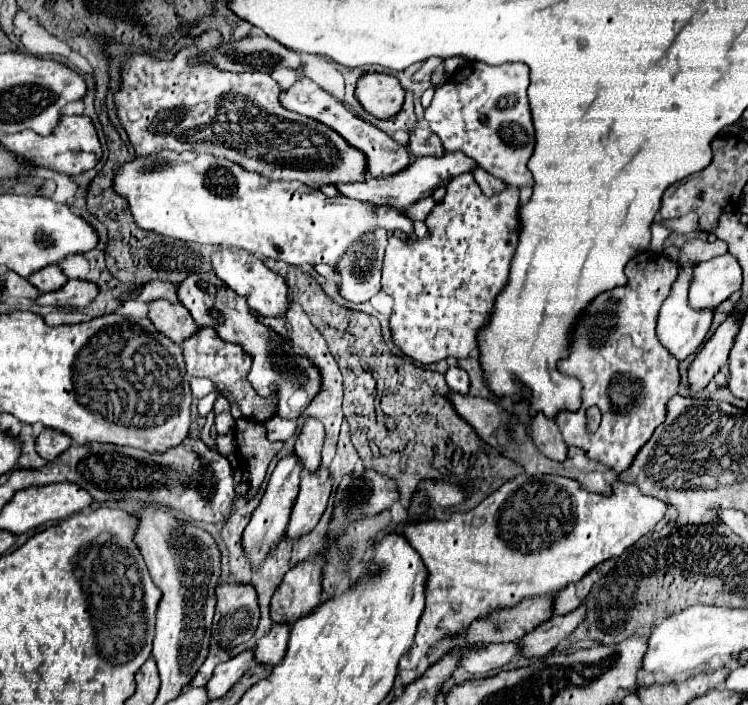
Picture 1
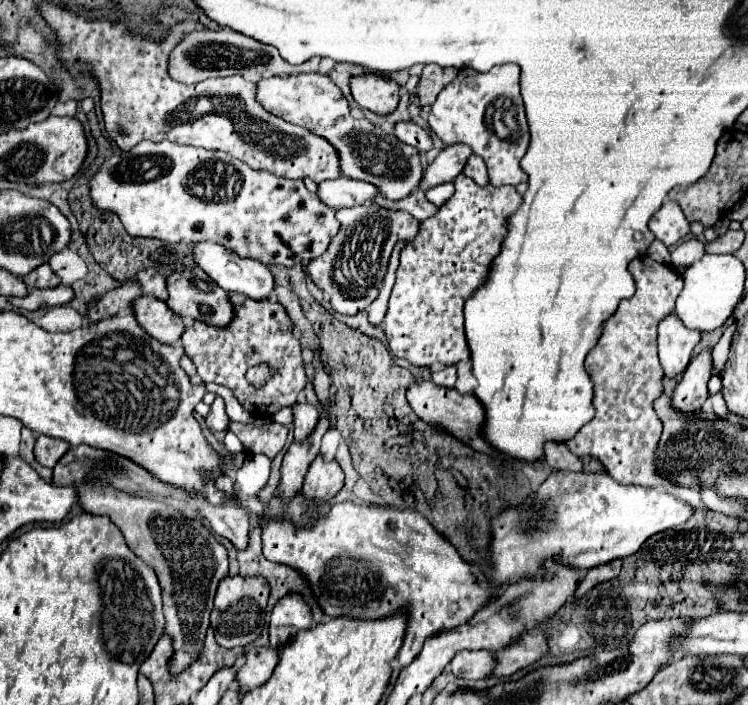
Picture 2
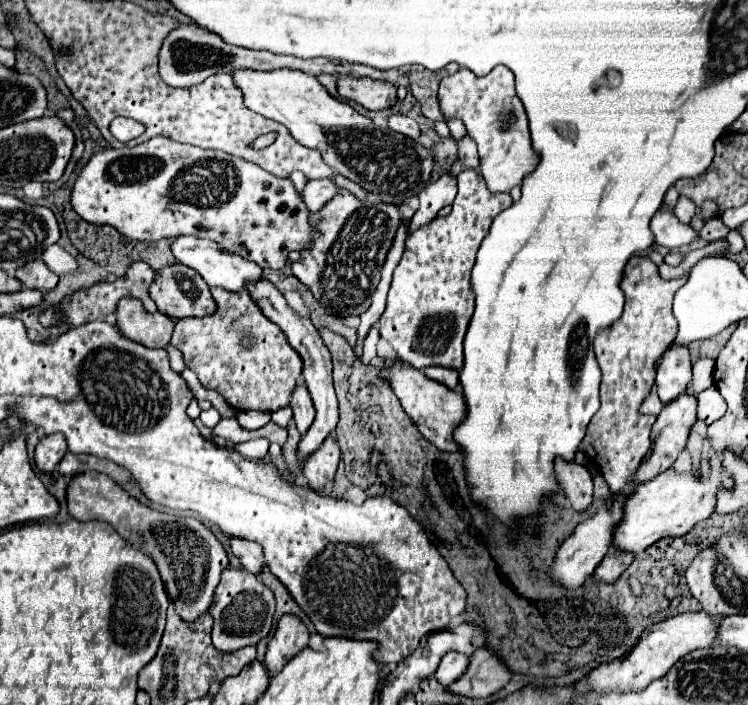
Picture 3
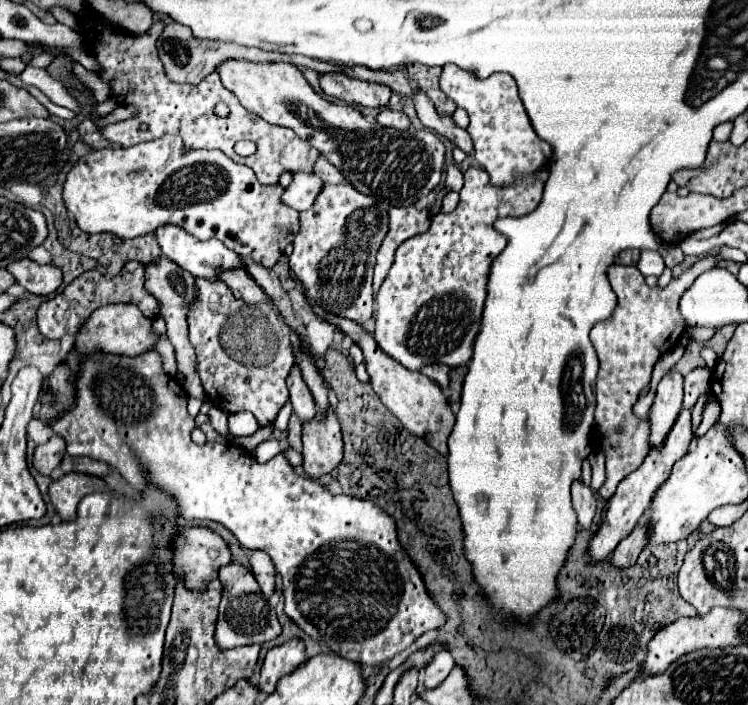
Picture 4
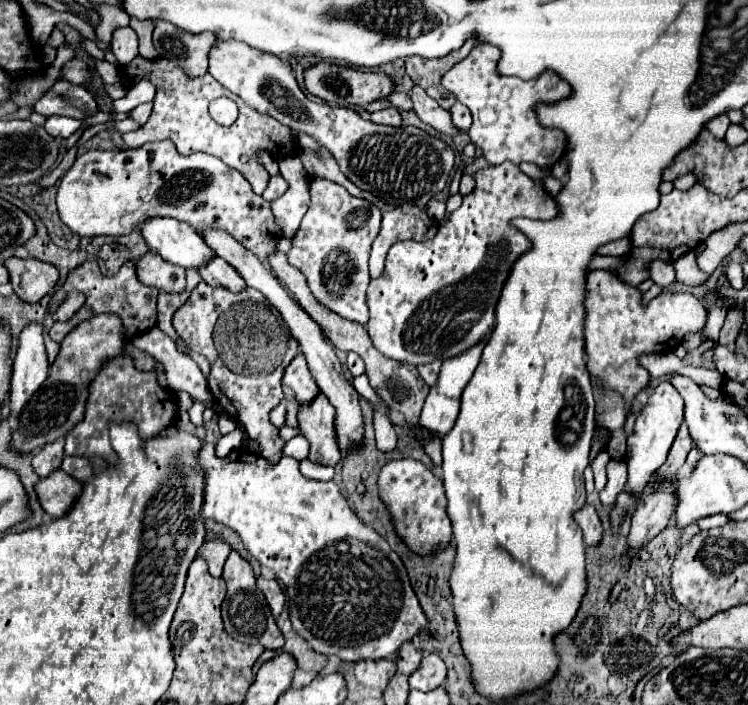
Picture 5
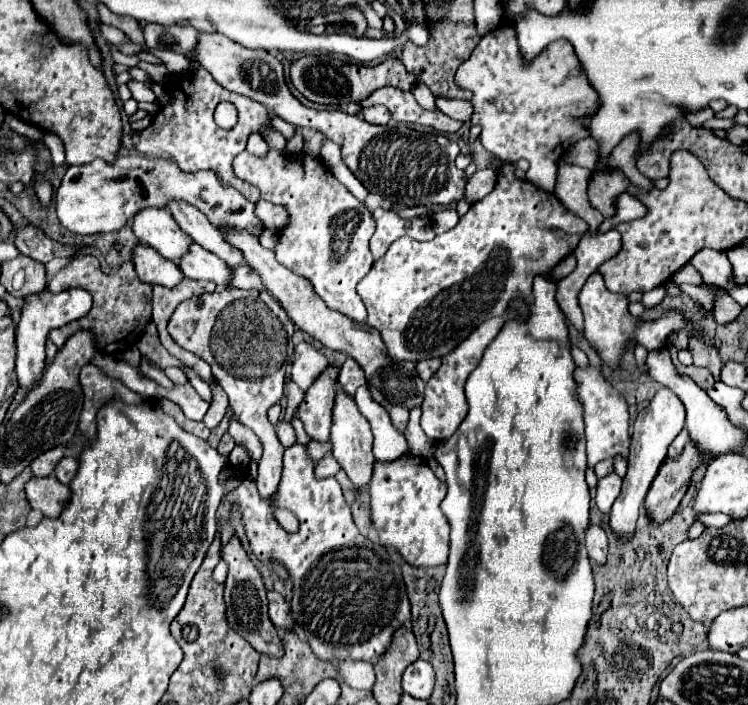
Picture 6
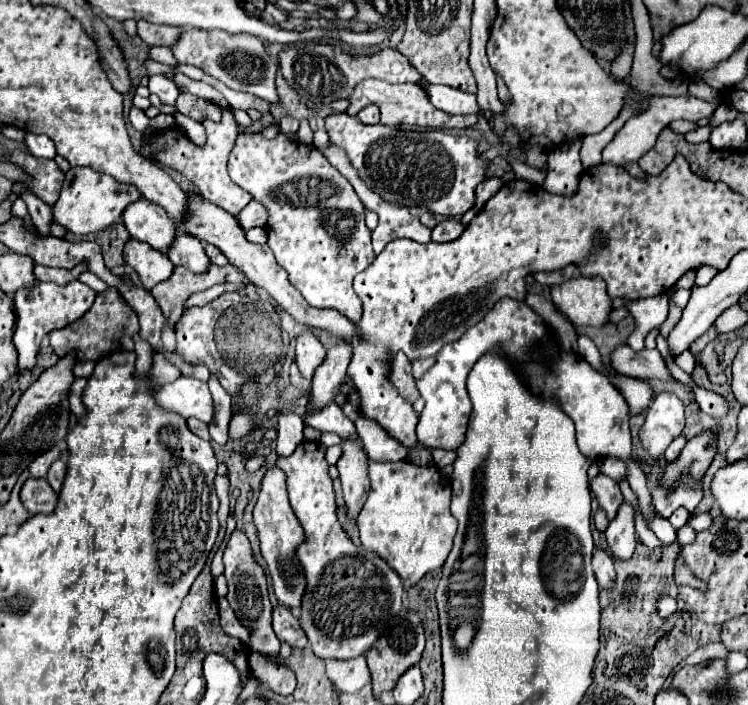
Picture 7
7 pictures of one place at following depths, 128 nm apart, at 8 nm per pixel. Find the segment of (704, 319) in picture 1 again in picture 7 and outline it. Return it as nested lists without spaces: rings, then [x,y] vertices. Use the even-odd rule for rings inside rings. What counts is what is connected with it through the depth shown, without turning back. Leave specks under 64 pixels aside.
[[[660,392],[648,412],[640,430],[640,440],[652,456],[660,456],[684,428],[684,404],[672,392]],[[624,502],[620,516],[610,522],[606,534],[608,548],[606,552],[614,560],[630,560],[636,548],[636,532],[634,532],[634,510]]]

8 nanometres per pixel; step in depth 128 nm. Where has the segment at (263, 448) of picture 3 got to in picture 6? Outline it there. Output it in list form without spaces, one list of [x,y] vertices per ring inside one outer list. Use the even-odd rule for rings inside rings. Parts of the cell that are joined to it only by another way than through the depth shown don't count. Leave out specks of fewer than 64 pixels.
[[[312,440],[312,442],[308,444],[308,452],[310,452],[310,456],[312,456],[314,460],[322,460],[330,450],[332,450],[332,444],[330,444],[328,440],[326,440],[326,442]]]

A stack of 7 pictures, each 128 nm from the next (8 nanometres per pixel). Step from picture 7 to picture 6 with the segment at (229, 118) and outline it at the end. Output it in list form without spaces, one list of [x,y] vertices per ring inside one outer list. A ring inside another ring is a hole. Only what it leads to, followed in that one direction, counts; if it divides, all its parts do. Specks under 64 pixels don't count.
[[[202,68],[198,70],[194,80],[176,76],[176,78],[170,78],[168,86],[170,86],[170,94],[174,100],[172,100],[172,104],[158,110],[158,114],[154,116],[154,120],[148,128],[134,132],[132,140],[134,140],[136,150],[144,156],[174,160],[182,172],[214,170],[224,186],[232,186],[246,200],[256,202],[260,198],[260,190],[252,188],[250,184],[244,184],[242,180],[236,180],[236,176],[232,176],[232,160],[236,154],[240,154],[240,150],[246,148],[248,136],[256,130],[260,130],[262,124],[270,122],[266,108],[250,98],[232,94],[232,92],[220,88],[220,84],[214,82],[210,72],[204,72]],[[220,102],[232,102],[238,110],[238,122],[230,130],[224,130],[214,122],[214,110]]]

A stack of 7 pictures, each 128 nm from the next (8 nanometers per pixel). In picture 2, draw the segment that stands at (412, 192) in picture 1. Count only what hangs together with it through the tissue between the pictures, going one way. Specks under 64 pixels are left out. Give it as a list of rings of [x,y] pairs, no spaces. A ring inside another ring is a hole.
[[[452,144],[448,148],[444,148],[438,154],[438,158],[424,170],[420,190],[428,190],[436,184],[452,182],[462,172],[470,154],[472,154],[472,150],[466,144]],[[336,178],[336,180],[324,180],[318,184],[318,198],[328,204],[330,208],[342,208],[342,206],[356,206],[372,200],[378,196],[376,188],[368,182],[352,180],[352,178]]]

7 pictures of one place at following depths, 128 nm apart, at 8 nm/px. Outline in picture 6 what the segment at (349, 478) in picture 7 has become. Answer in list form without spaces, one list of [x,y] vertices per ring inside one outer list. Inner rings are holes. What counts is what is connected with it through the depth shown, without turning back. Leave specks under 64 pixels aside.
[[[338,386],[338,396],[334,404],[334,416],[332,416],[332,430],[330,430],[330,442],[334,444],[334,458],[342,466],[342,470],[348,474],[354,490],[364,490],[372,478],[372,432],[368,428],[368,422],[356,412],[356,404],[350,396],[346,396]]]

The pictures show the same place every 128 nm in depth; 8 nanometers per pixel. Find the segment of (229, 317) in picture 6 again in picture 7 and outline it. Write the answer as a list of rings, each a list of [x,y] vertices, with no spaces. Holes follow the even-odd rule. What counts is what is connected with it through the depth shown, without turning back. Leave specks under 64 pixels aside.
[[[226,292],[202,308],[184,310],[176,324],[176,350],[190,364],[208,366],[230,394],[236,394],[236,390],[248,380],[258,380],[268,386],[278,380],[278,370],[282,366],[282,336],[278,322],[278,314],[272,304],[242,304],[242,296],[238,292]],[[280,468],[266,470],[262,490],[254,508],[254,524],[260,538],[260,552],[268,564],[268,572],[272,576],[274,594],[278,602],[290,610],[300,608],[302,596],[306,592],[306,576],[304,576],[302,564],[296,558],[296,550],[304,542],[304,530],[300,528],[300,522],[296,520],[290,508],[288,492],[286,492],[286,476],[284,472],[280,472]]]

